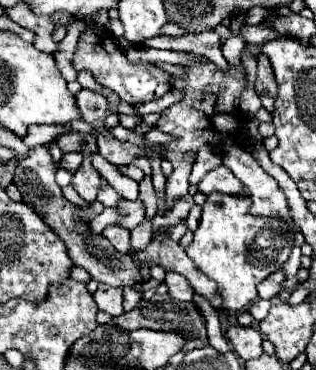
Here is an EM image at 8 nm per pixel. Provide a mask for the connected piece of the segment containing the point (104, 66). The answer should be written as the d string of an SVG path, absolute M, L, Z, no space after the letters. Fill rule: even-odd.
M94 24L84 28L80 34L78 48L74 54L74 68L76 70L90 70L98 84L114 90L120 96L120 100L124 100L128 104L158 100L166 92L170 92L170 76L166 72L154 68L154 64L148 64L148 62L130 64L126 60L126 54L118 48L116 40L112 36L108 36L104 28L94 26ZM108 44L110 44L110 50L108 50Z

